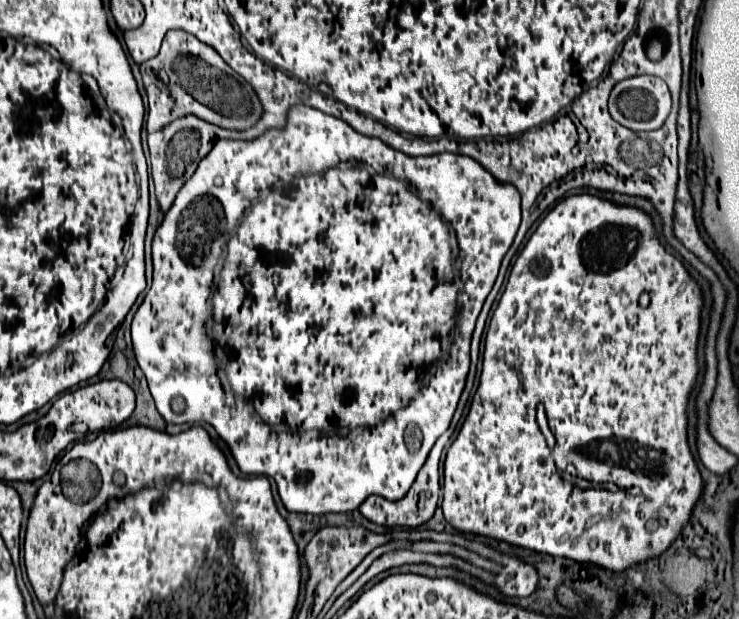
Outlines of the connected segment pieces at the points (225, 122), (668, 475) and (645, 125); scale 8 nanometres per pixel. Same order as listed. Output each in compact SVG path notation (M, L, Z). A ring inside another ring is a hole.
M170 30L164 38L160 54L152 60L142 62L140 72L146 94L148 94L148 120L146 120L148 134L158 132L166 124L170 124L182 116L188 116L188 114L200 116L202 120L206 120L210 124L218 124L220 128L226 128L226 130L248 130L262 118L262 104L254 96L254 88L250 88L250 84L246 84L246 80L242 80L242 76L238 76L218 56L218 52L214 48L210 48L208 44L202 44L196 36L192 36L184 30Z
M588 192L568 196L560 204L556 204L548 212L548 216L540 222L540 226L534 230L534 234L526 242L524 250L516 258L504 294L498 302L498 308L492 316L492 320L490 320L490 334L486 338L484 362L482 362L479 386L474 394L474 400L472 400L472 408L462 424L458 438L448 448L446 462L444 462L444 494L442 494L444 518L456 530L462 530L462 532L476 532L476 534L490 536L496 540L506 540L510 544L524 546L524 548L544 552L550 556L570 558L570 560L576 560L582 564L594 564L594 566L606 568L610 572L624 572L624 570L636 568L638 564L646 564L652 558L660 558L676 542L676 538L682 534L682 528L686 528L686 524L690 522L690 508L694 508L694 500L698 500L698 496L702 496L702 474L698 470L698 464L694 460L692 450L688 448L688 414L686 414L688 396L696 386L696 376L699 373L697 347L700 324L702 324L702 320L700 320L702 308L704 308L704 294L702 294L700 284L688 274L686 266L676 256L672 256L670 252L664 250L664 246L660 244L660 240L656 236L652 216L646 214L642 208L614 204L606 198L598 198L598 196L592 196ZM642 292L650 292L650 306L648 308L643 308L638 303ZM518 374L522 374L526 378L524 380L526 388L522 392L520 392ZM536 404L546 406L548 426L556 438L556 446L552 446L552 448L546 444L546 440L536 424ZM594 460L598 460L598 462L606 460L608 468L604 462L604 466L600 464L600 470L598 470L598 464L594 466ZM578 468L580 470L596 468L596 474L592 476L590 482L578 482L578 484L574 482L572 484L570 472L578 470ZM612 514L618 514L618 518L610 520Z
M634 76L634 78L626 78L614 86L608 108L610 108L612 118L630 130L656 130L666 122L666 118L672 110L672 96L662 78Z

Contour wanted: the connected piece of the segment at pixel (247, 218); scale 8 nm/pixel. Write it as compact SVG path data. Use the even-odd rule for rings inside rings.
M298 104L298 106L292 106L292 108L290 108L290 112L288 112L288 124L286 124L286 128L284 128L284 130L268 130L268 132L266 132L266 134L264 134L264 136L260 136L260 138L258 138L258 140L254 140L254 142L242 142L242 140L218 140L218 142L216 142L216 144L214 144L214 148L212 148L212 150L210 150L210 154L208 154L208 156L206 156L206 158L204 158L204 160L202 160L202 162L200 162L200 166L198 166L198 170L196 170L196 172L194 172L194 176L192 176L192 178L190 178L190 180L188 180L188 182L186 182L186 184L184 184L184 186L182 186L182 190L180 190L180 192L178 192L178 196L176 196L176 200L174 200L174 204L172 204L172 208L170 208L170 210L168 210L168 212L166 212L166 216L164 216L164 220L162 220L162 224L160 224L160 228L158 228L158 230L156 230L156 236L154 236L154 242L152 242L152 262L154 262L154 282L152 282L152 288L150 288L150 290L148 290L148 294L146 294L146 298L144 298L144 302L142 302L142 304L140 304L140 308L138 308L138 312L136 312L136 316L134 316L134 320L132 320L132 346L134 346L134 354L136 354L136 360L138 360L138 366L140 366L140 368L142 368L142 372L144 372L144 376L146 376L146 380L148 380L148 386L150 386L150 392L152 392L152 398L154 398L154 402L156 402L156 408L158 408L158 412L160 412L160 414L162 414L162 416L164 416L164 420L166 420L166 422L167 422L167 423L172 423L172 424L183 424L183 423L190 423L190 424L191 424L191 425L192 425L192 424L198 424L198 423L199 423L199 422L202 422L202 423L207 423L207 424L210 424L210 425L211 425L211 426L213 426L213 427L214 427L214 428L216 428L216 432L218 432L218 434L220 434L220 436L222 436L222 440L224 440L224 442L226 442L226 444L228 444L228 446L230 446L230 450L232 450L232 454L234 454L234 458L236 458L236 462L238 462L238 468L240 468L240 470L242 470L242 472L246 472L246 474L254 474L254 476L272 476L272 478L274 478L274 480L276 480L276 486L278 486L278 494L280 494L280 498L282 498L282 502L284 502L284 506L286 506L286 510L290 510L290 512L304 512L304 514L328 514L328 512L350 512L350 510L356 510L356 508L358 508L358 506L360 506L360 504L362 504L362 502L364 502L364 500L366 500L366 498L368 498L368 496L370 496L370 494L378 494L378 496L384 496L384 498L386 498L386 500L400 500L400 498L404 498L404 496L406 496L406 492L408 492L408 488L410 488L410 486L412 486L412 482L414 482L414 478L416 478L416 474L418 474L418 470L420 470L420 468L422 468L422 464L424 464L424 462L426 462L426 458L428 458L428 452L430 452L430 448L432 448L432 446L434 446L434 442L436 442L436 440L438 440L438 436L442 436L442 434L444 434L444 432L446 432L446 430L448 430L448 426L450 426L450 422L452 422L452 418L453 418L453 416L454 416L454 412L456 412L456 408L457 408L457 406L458 406L458 400L460 400L460 397L461 397L461 394L462 394L462 392L463 392L463 390L464 390L464 387L465 387L465 384L466 384L466 376L468 376L468 372L469 372L469 368L470 368L470 345L471 345L471 339L472 339L472 334L473 334L473 331L474 331L474 329L475 329L475 325L476 325L476 321L477 321L477 318L478 318L478 316L479 316L479 314L480 314L480 312L481 312L481 309L482 309L482 307L483 307L483 304L484 304L484 302L485 302L485 300L486 300L486 298L487 298L487 296L488 296L488 294L490 294L490 292L491 292L491 290L492 290L492 288L493 288L493 286L494 286L494 283L495 283L495 282L496 282L496 278L497 278L497 276L498 276L498 270L500 270L500 262L502 262L502 258L504 258L504 256L506 256L506 252L508 252L508 248L510 248L510 246L512 246L512 242L514 242L514 236L516 236L516 232L518 232L518 226L520 226L520 194L518 194L518 192L516 192L516 188L514 188L514 186L512 186L512 184L500 184L500 182L498 182L498 180L496 180L496 178L494 178L494 176L492 176L492 174L490 174L490 172L486 172L486 170L484 170L484 168L482 168L482 166L480 166L480 164L478 164L478 162L476 162L476 160L472 160L472 158L470 158L470 156L464 156L464 154L434 154L434 156L418 156L418 158L412 158L412 156L406 156L406 154L402 154L402 152L398 152L398 150L394 150L394 148L390 148L390 146L386 146L386 144L384 144L384 142L382 142L382 140L378 140L378 138L368 138L368 136L362 136L362 134L358 134L358 132L354 132L354 130L352 130L352 128L350 128L350 126L348 126L348 124L344 124L344 122L342 122L342 120L340 120L340 118L334 118L334 116L330 116L330 114L324 114L324 112L318 112L318 110L316 110L316 108L310 108L310 106L304 106L304 104ZM310 174L322 174L322 176L324 176L324 180L322 180L322 182L304 182L304 184L302 184L302 182L300 182L300 178L296 178L296 180L294 180L294 182L290 182L290 184L286 184L286 180L292 180L292 178L294 178L294 176L310 176ZM270 186L274 186L274 188L272 188L272 190L270 190L270 192L278 192L278 196L272 196L272 200L266 200L266 202L262 202L262 204L256 204L256 206L254 206L254 200L256 200L256 198L258 198L258 196L260 196L260 194L262 194L262 190L268 190L268 188L270 188ZM450 230L454 230L454 238L456 238L456 242L458 242L458 262L456 262L456 264L458 264L458 266L460 266L460 286L464 286L464 292L466 292L466 298L464 298L464 292L462 292L462 294L460 294L460 296L462 296L462 298L458 298L458 308L456 308L456 296L458 296L458 290L460 290L460 286L456 286L456 284L454 284L454 266L452 266L452 246L450 246L450 240L448 240L448 238L450 238ZM216 274L220 274L220 276L218 276L218 280L220 280L220 282L218 282L218 292L216 292L216 294L214 294L214 292L212 292L212 284L214 284L214 276L216 276ZM210 318L212 318L212 320L214 320L214 334L212 334L212 332L208 332L208 328L210 328L210 326L208 326L208 320L210 320ZM216 342L218 342L218 344L222 344L222 346L226 346L226 350L228 350L228 356L230 356L230 360L228 360L228 362L224 362L224 366L222 366L222 368L224 368L224 370L226 370L226 376L228 376L228 380L230 380L230 386L232 386L232 392L226 392L226 390L224 390L224 388L222 388L222 386L220 386L220 382L218 382L218 366L220 366L220 360L218 360L218 356L216 356ZM446 348L450 348L450 350L448 350L448 356L446 356L446 360L440 360L440 362L438 362L438 364L436 364L436 368L432 368L432 362L434 362L434 360L436 360L436 358L440 358L440 356L442 356L442 352L444 352L444 350L446 350ZM416 394L420 394L420 396L418 396L418 398L420 398L420 400L422 400L422 402L414 402L414 398L416 398ZM174 396L182 396L182 398L184 398L184 402L186 402L186 408L184 408L184 410L182 410L182 412L174 412L174 410L172 410L172 406L170 406L170 402L172 402L172 398L174 398Z

